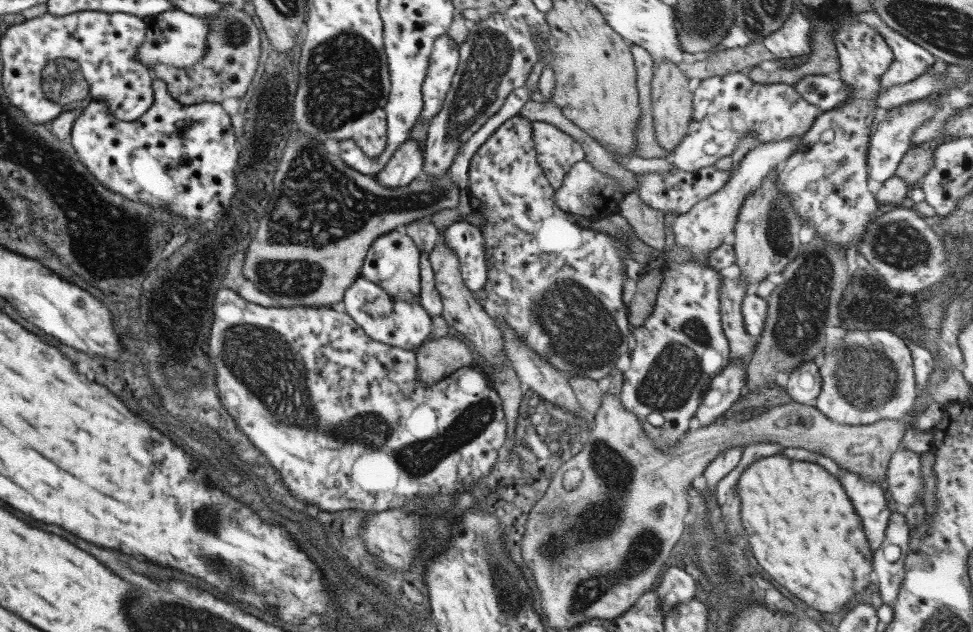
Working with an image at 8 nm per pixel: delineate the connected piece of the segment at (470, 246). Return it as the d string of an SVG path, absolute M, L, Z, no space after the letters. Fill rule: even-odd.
M455 222L441 234L445 248L459 260L463 286L473 294L487 284L487 266L483 260L483 236L477 226L469 222Z

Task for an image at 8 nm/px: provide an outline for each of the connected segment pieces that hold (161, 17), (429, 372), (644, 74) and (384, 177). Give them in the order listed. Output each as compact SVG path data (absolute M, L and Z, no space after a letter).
M171 8L161 14L147 16L143 18L143 22L145 22L145 42L143 46L139 46L137 56L143 60L147 68L153 66L155 62L161 62L161 64L177 66L181 70L183 66L193 66L195 62L199 62L203 54L207 52L205 38L207 38L209 22L205 18L197 18L197 16Z
M447 336L441 340L427 340L415 350L415 374L421 386L431 386L447 378L457 368L469 366L471 352L465 340Z
M629 42L627 46L633 54L635 60L635 70L637 70L637 90L639 90L639 130L637 130L637 158L667 158L667 154L657 146L653 138L653 124L651 124L651 112L649 112L649 102L651 102L651 80L653 80L653 58L649 52L645 52L643 46Z
M403 142L395 152L389 164L379 170L373 180L383 188L403 188L421 176L423 170L423 154L417 150L417 142Z

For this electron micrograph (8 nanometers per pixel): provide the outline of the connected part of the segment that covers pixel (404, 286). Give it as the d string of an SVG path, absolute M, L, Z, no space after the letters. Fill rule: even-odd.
M393 230L371 244L359 276L371 280L371 284L377 284L395 300L419 304L419 258L421 254L417 252L413 240L407 234L397 234Z

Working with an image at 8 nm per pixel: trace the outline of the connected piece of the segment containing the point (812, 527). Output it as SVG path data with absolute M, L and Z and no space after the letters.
M767 456L753 462L741 476L737 484L739 502L741 502L741 524L749 534L751 554L759 562L759 566L779 582L793 598L801 600L805 606L811 606L823 614L837 614L843 606L851 604L859 592L871 586L869 574L873 572L873 554L867 544L867 536L863 532L863 524L849 496L845 494L841 482L829 474L825 468L811 464L789 460L785 456Z

